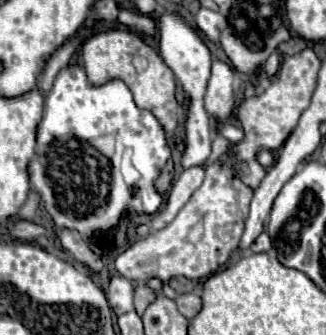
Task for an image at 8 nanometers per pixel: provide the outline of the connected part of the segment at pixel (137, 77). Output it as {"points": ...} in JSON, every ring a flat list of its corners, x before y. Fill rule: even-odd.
{"points":[[107,29,93,33,81,47,83,67,91,85,105,85,111,79,121,79,133,93,139,109,151,111,171,141,177,127,177,99,175,99,175,75,163,63,163,59,133,31,129,29]]}

